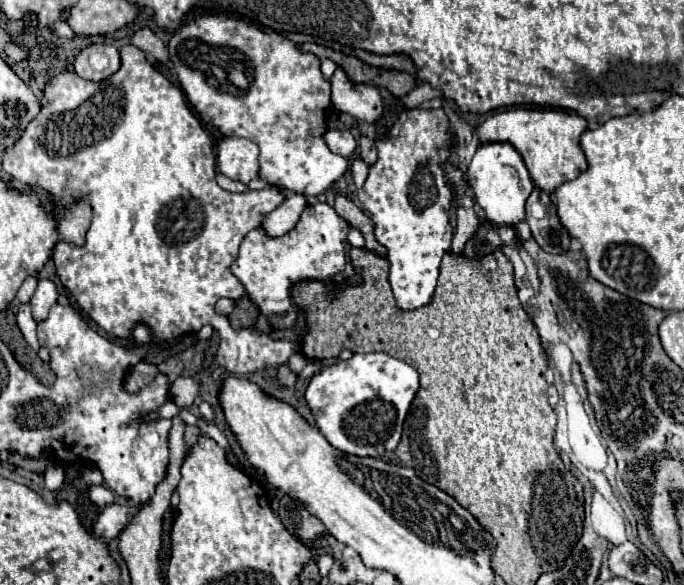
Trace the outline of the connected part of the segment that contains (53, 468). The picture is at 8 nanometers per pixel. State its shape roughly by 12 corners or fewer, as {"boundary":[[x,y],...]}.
{"boundary":[[51,464],[45,470],[45,486],[57,490],[63,484],[63,468]]}

